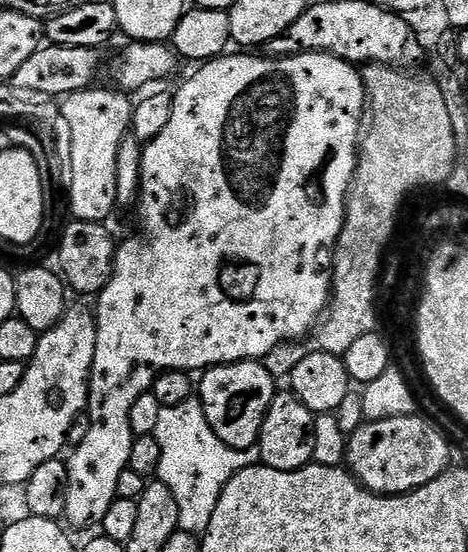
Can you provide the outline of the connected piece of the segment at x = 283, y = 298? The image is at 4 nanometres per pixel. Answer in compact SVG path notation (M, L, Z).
M308 50L305 54L290 54L287 58L263 56L258 52L238 53L242 54L230 52L221 58L212 58L195 69L198 71L174 94L172 120L168 120L160 136L145 143L142 151L142 189L138 191L136 203L142 231L135 238L128 239L123 246L121 243L117 247L114 255L115 269L110 273L108 284L96 298L96 356L90 369L88 403L91 427L84 442L73 447L74 455L66 462L68 484L64 518L74 526L101 523L104 512L112 508L118 497L120 472L127 470L130 465L135 440L132 424L128 424L128 412L139 396L153 387L159 374L166 370L202 372L211 366L227 366L229 362L265 359L272 348L284 342L305 339L328 309L332 293L334 247L338 245L338 237L346 219L346 197L350 194L354 169L358 166L360 127L368 106L366 85L362 83L359 67L355 63L324 52Z

